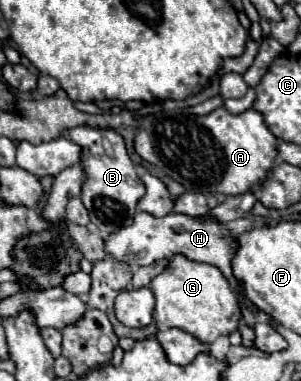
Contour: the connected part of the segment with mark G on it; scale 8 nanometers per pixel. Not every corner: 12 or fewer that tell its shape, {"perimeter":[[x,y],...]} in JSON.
{"perimeter":[[169,258],[151,282],[153,318],[205,344],[241,308],[213,264]]}

